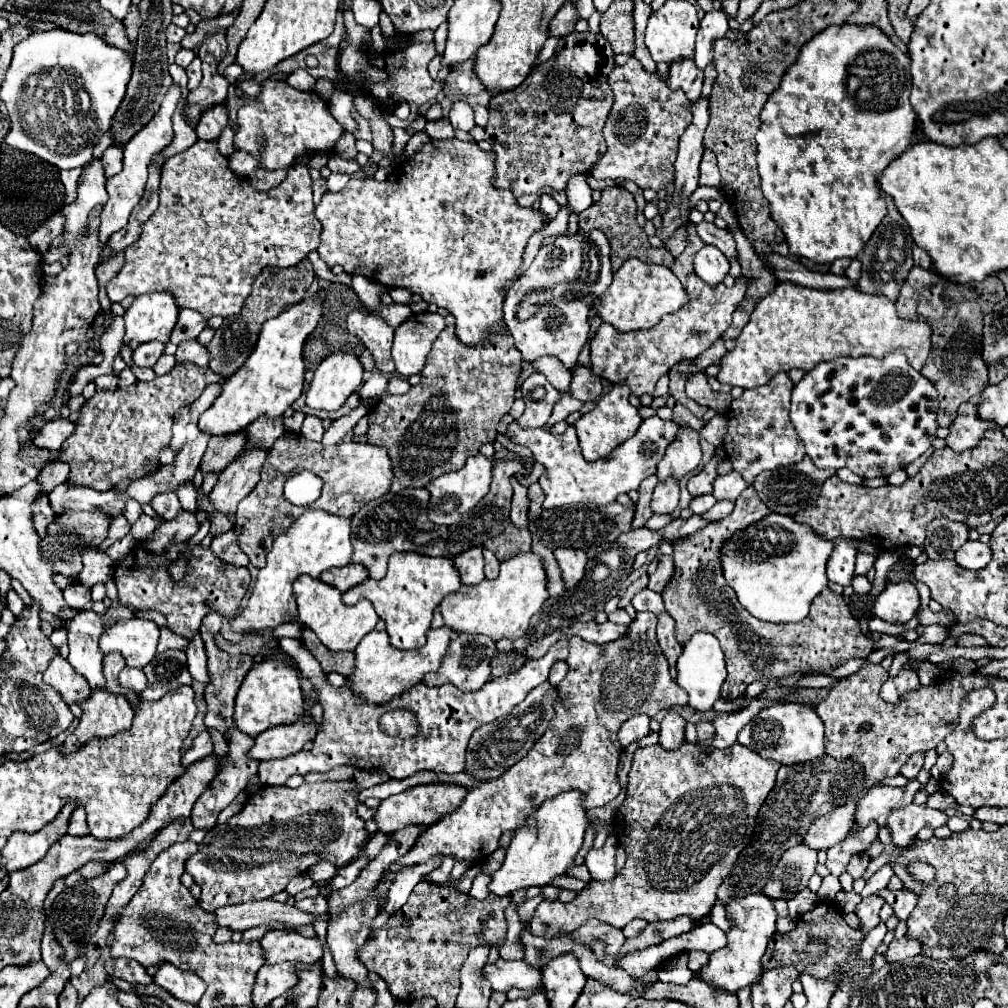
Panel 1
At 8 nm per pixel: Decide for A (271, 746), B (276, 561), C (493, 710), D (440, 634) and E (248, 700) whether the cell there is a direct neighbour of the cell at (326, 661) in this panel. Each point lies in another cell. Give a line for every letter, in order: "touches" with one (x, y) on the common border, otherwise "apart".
A: apart
B: apart
C: touches (317, 660)
D: touches (355, 664)
E: apart

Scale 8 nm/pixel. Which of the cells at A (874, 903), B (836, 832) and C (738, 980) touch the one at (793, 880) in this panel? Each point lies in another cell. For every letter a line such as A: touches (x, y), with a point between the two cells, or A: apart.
A: apart
B: touches (810, 846)
C: touches (767, 896)

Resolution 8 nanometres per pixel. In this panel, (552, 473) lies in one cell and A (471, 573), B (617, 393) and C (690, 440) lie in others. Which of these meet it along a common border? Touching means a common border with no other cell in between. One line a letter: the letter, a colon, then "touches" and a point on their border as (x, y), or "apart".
A: apart
B: touches (610, 453)
C: touches (665, 450)

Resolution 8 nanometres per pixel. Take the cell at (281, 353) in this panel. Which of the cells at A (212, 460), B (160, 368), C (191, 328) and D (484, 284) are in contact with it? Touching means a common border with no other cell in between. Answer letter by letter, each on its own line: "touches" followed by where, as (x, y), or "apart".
A: touches (228, 433)
B: apart
C: apart
D: apart

